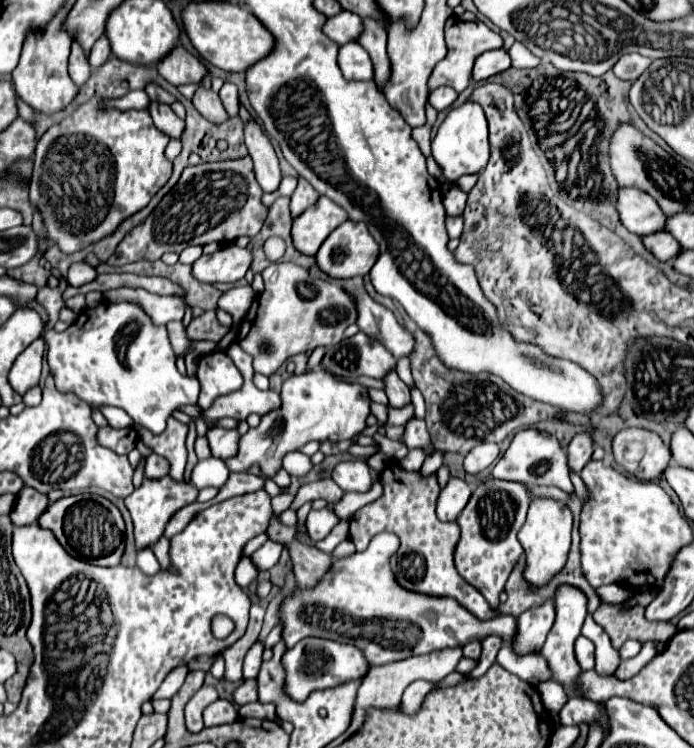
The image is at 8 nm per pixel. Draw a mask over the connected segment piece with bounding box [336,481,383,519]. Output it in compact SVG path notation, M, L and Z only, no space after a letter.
M375 481L375 483L371 485L371 489L365 491L365 493L345 492L341 501L336 503L336 515L340 519L350 519L357 509L361 509L361 507L367 505L367 503L371 503L371 501L377 499L381 493L383 493L383 489L381 489L379 481Z

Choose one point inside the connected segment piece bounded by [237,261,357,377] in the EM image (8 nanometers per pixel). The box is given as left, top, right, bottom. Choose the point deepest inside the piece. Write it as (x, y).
(296, 313)

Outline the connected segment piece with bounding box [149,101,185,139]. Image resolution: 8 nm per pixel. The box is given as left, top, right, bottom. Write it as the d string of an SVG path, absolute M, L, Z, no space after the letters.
M153 101L149 107L149 113L155 121L155 127L159 127L159 131L169 135L171 139L181 139L181 135L185 131L185 121L179 119L169 105Z

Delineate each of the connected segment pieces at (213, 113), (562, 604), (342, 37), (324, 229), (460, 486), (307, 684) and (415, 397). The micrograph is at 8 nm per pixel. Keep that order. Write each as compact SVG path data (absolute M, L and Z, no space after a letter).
M199 87L195 97L193 97L193 105L211 123L223 123L223 121L229 119L223 103L219 103L219 95L213 93L211 89L207 91L207 89Z
M559 585L557 593L555 593L555 603L557 603L557 619L555 619L553 629L547 635L545 645L541 647L541 655L547 659L551 679L565 687L567 697L581 697L579 677L581 677L583 669L579 667L579 663L575 659L573 643L581 635L581 625L583 625L585 615L587 615L587 595L581 589L573 587L573 585Z
M343 11L335 17L329 17L323 31L329 39L343 45L343 43L351 43L359 39L359 31L363 31L363 21L359 19L359 15L351 11Z
M319 197L319 201L315 203L315 207L309 207L307 211L303 211L303 215L299 215L299 219L293 219L293 243L295 247L305 253L305 255L315 255L321 247L321 243L327 239L327 235L339 227L341 223L347 221L347 211L343 211L337 203L331 203L331 199L327 197Z
M451 477L449 483L441 489L441 495L437 499L437 517L441 521L455 521L463 507L467 505L471 497L471 487L457 477Z
M317 637L301 639L295 647L287 649L283 655L283 665L287 671L287 679L285 679L287 695L293 697L295 701L307 699L313 689L337 687L349 679L357 679L367 673L367 661L357 647L343 645L337 641L317 639Z
M413 387L410 389L411 403L414 406L414 415L419 419L424 419L426 414L426 405L422 393Z

